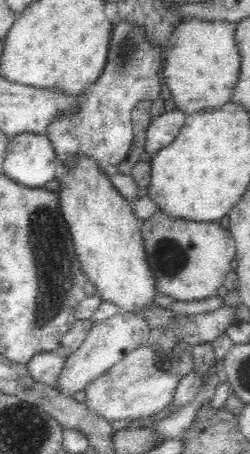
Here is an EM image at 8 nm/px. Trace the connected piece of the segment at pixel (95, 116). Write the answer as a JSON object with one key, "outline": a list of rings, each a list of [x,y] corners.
{"outline":[[[129,20],[114,25],[107,45],[107,61],[97,81],[82,94],[75,96],[75,111],[61,111],[45,127],[58,160],[74,168],[81,156],[87,154],[95,160],[97,168],[123,162],[133,139],[132,111],[143,100],[151,104],[165,96],[161,85],[163,46],[149,41],[146,31]]]}

